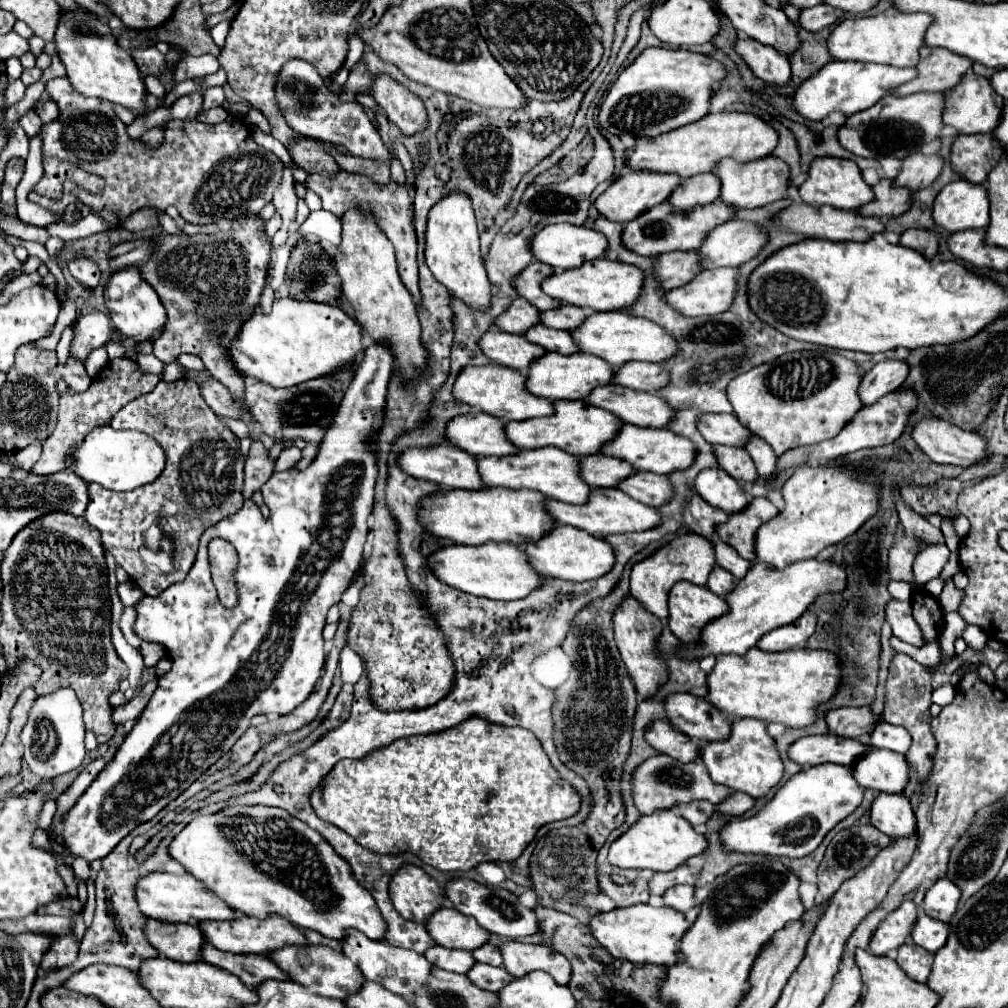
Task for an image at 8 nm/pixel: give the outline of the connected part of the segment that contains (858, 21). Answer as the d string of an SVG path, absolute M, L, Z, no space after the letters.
M894 12L894 14L878 14L864 18L848 18L840 22L828 38L828 50L836 60L854 60L854 62L876 62L888 66L916 66L918 50L924 44L924 34L928 26L934 22L930 14L914 12Z

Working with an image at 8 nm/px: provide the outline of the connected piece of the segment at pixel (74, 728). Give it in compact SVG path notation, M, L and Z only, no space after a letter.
M58 690L48 696L40 696L28 718L28 726L22 730L22 744L24 744L24 760L28 768L44 782L76 770L84 756L84 724L82 724L82 706L72 690Z

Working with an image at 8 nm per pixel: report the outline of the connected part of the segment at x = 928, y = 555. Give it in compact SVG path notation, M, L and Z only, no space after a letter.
M928 546L924 548L914 562L914 578L918 584L926 584L939 576L946 562L948 562L950 550L946 546Z

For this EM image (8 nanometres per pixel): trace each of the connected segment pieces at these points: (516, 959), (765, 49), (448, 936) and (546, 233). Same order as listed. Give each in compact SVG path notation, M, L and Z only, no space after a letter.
M506 942L502 948L504 968L514 976L522 978L534 970L544 970L556 978L562 986L570 982L572 966L566 956L554 952L548 946L534 946L534 944L520 944L520 942Z
M738 40L736 52L746 60L754 76L762 78L772 86L788 86L792 80L790 62L780 52L774 52L770 46L762 46L756 40Z
M456 908L438 910L428 922L428 932L434 936L436 944L444 948L462 948L476 950L484 946L490 938L490 932L480 928L476 918L460 914Z
M552 224L546 226L544 230L540 230L534 238L532 238L532 252L534 256L552 266L556 272L564 272L570 268L580 268L584 262L588 260L596 260L606 256L608 250L608 240L604 234L586 228L586 226L574 226L574 224Z

